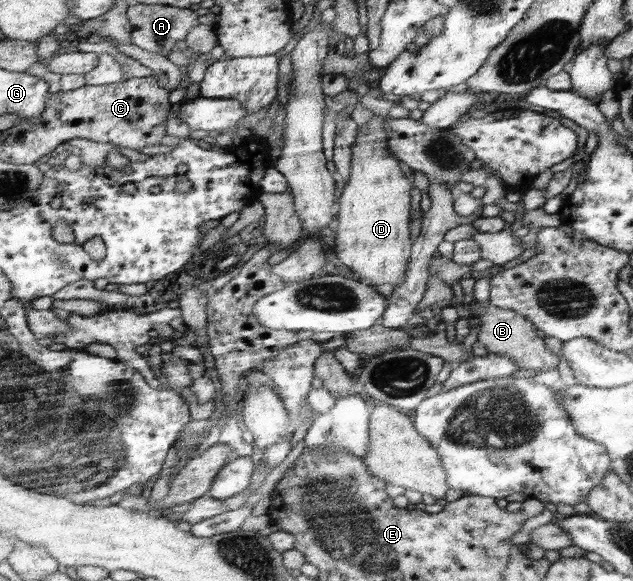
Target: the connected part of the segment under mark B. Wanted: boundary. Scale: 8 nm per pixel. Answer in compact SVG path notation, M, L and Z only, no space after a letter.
M476 301L473 315L478 318L480 327L477 341L489 353L514 358L521 369L541 369L536 370L537 373L557 369L560 355L556 356L548 350L544 339L538 336L535 325L524 316L521 316L517 311L501 308L490 302L482 305L482 302Z

